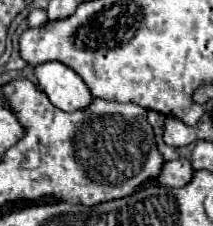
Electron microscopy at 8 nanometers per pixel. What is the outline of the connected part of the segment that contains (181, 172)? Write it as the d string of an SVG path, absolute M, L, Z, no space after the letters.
M178 158L172 162L166 162L160 174L160 184L162 186L186 186L194 176L194 168L192 168L192 160L186 158Z

